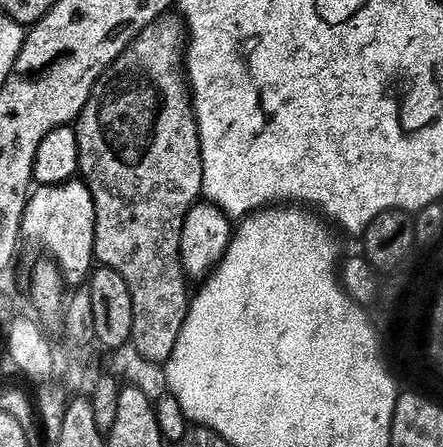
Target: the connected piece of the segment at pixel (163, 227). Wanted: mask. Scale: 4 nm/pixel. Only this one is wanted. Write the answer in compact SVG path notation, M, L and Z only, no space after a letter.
M165 16L154 24L150 24L124 49L122 56L118 56L118 60L114 60L112 67L94 84L94 88L90 92L90 100L86 100L86 108L74 123L76 139L78 140L78 156L80 157L78 174L84 185L88 187L89 192L92 193L92 199L96 205L95 261L101 267L118 272L123 280L126 280L134 308L134 326L130 346L146 360L159 364L170 360L170 356L174 352L174 344L178 344L182 324L188 315L190 305L188 285L190 285L190 282L184 273L184 265L180 259L180 241L182 240L184 218L190 212L190 208L201 201L204 188L200 126L196 122L194 95L190 89L189 79L186 77L186 26L179 17L176 17L177 19L172 17Z

